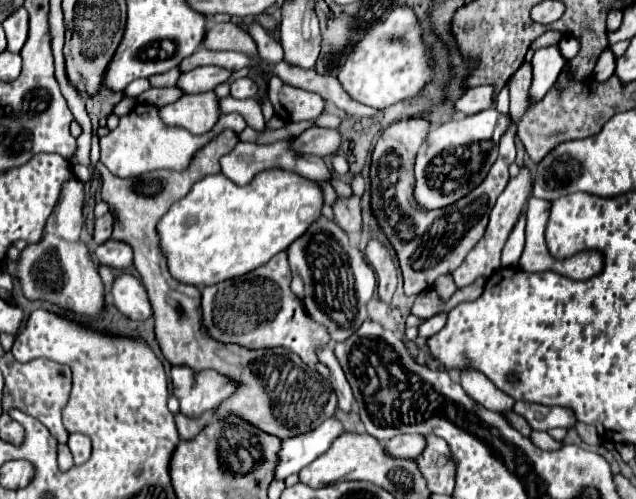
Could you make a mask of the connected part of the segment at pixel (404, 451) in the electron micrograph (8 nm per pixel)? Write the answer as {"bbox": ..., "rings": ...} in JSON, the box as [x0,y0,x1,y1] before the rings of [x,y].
{"bbox":[384,434,424,458],"rings":[[[400,434],[392,440],[384,442],[384,450],[392,458],[416,458],[424,450],[424,436],[422,434]]]}

